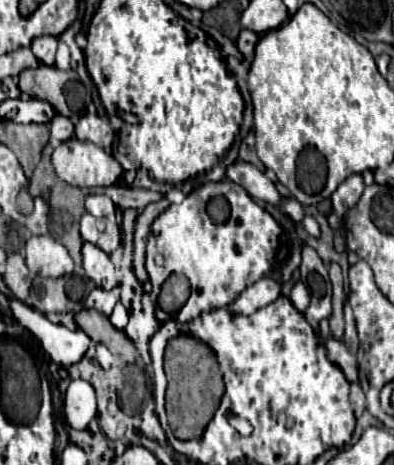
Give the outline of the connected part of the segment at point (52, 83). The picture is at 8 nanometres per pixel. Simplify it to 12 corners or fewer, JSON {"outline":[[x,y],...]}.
{"outline":[[51,65],[25,69],[19,89],[61,115],[73,111],[65,83],[77,75]]}

